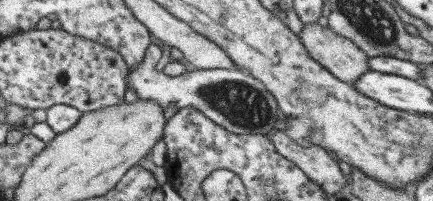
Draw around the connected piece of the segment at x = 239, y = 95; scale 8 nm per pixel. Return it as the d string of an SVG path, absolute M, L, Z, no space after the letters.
M155 40L148 50L144 60L130 72L128 83L138 98L155 100L162 108L174 104L179 109L193 106L227 128L230 132L240 134L267 135L276 120L283 118L277 98L268 87L256 77L240 68L200 70L191 68L180 76L168 76L163 70L158 70L162 60L161 42Z

